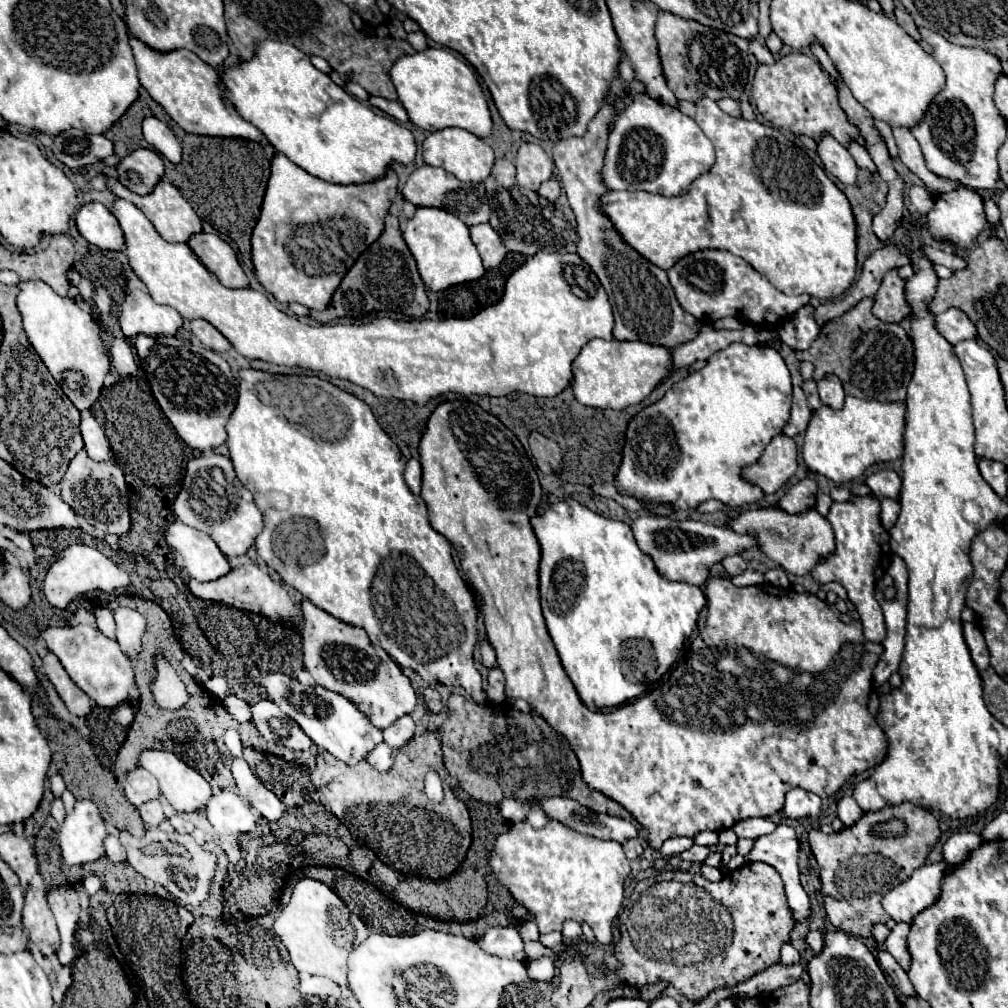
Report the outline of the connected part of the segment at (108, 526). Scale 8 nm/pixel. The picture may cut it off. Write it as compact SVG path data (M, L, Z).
M81 450L69 464L61 486L61 498L65 504L69 504L77 514L81 514L91 526L105 534L121 536L129 530L129 498L127 498L127 484L123 478L123 472L117 464L109 462L95 462L87 456L85 450Z

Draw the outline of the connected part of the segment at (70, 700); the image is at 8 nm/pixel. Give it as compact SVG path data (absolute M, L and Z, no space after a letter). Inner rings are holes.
M47 654L43 658L43 674L49 678L49 682L55 686L57 694L61 696L61 700L65 702L65 706L69 708L71 714L75 716L87 716L93 708L93 700L71 682L69 674L65 672L65 668L61 666L61 662L57 660L55 654Z

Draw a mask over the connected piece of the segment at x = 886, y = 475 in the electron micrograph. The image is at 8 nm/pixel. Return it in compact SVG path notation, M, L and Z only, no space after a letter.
M879 470L871 476L867 476L865 484L871 488L871 492L877 498L899 498L901 478L893 470Z

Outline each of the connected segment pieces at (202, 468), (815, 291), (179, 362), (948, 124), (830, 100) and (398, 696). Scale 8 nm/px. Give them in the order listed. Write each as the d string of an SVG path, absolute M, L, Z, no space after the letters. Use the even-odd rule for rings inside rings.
M219 454L197 456L187 464L187 474L175 498L173 512L183 524L209 534L225 556L243 556L263 530L263 516L253 502L253 494L235 476L231 460Z
M709 98L697 102L695 122L713 142L717 160L709 172L701 174L689 186L689 190L669 198L649 192L609 192L603 196L603 210L613 220L625 242L663 270L669 270L677 260L697 250L727 250L747 260L785 294L805 292L821 300L839 298L851 286L857 270L855 220L845 194L803 148L771 126L757 120L747 122L733 118Z
M137 336L135 348L143 362L153 396L183 442L207 452L227 440L225 424L237 402L237 380L229 364L211 348L175 336Z
M919 28L919 32L933 46L933 58L947 76L945 88L933 98L927 114L911 128L911 134L923 150L925 164L939 178L959 182L973 190L995 190L999 182L997 150L1007 136L1007 124L993 104L993 84L1001 72L1001 62L981 48L951 44L927 28Z
M793 52L779 58L775 64L759 64L755 70L755 80L751 88L757 112L771 122L775 128L783 128L793 132L795 136L809 136L815 142L821 136L833 136L845 148L851 142L859 142L865 146L865 138L861 136L859 128L849 122L847 114L839 106L837 88L831 78L821 70L819 62L813 56Z
M303 600L301 608L305 616L305 626L301 632L303 662L319 686L357 702L379 730L385 730L399 716L409 714L415 708L417 696L411 680L381 646L375 646L367 638L363 628L329 616L329 612L317 608L309 600Z

